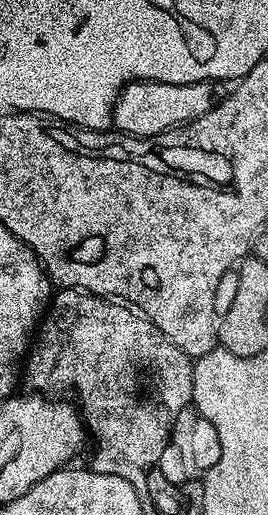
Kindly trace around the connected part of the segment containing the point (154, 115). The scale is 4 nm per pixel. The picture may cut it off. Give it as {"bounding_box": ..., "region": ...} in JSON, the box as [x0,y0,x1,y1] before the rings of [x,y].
{"bounding_box":[113,82,215,137],"region":[[[130,82],[114,106],[113,127],[134,137],[150,137],[175,129],[204,115],[214,106],[215,85],[210,82],[164,84],[163,82]]]}

